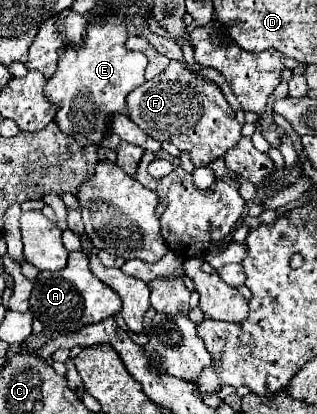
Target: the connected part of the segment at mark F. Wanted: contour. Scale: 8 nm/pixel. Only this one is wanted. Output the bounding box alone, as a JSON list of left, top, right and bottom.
[127,61,241,167]

